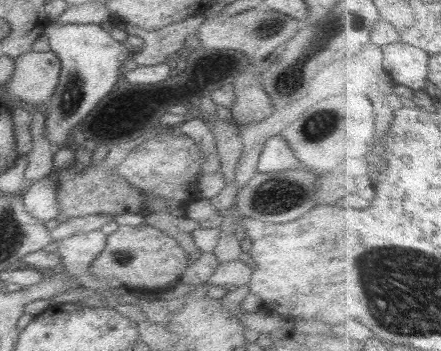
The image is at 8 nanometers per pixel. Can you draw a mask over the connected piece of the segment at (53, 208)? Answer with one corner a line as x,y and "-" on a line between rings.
51,171
41,179
27,184
28,189
22,193
22,203
26,212
44,224
58,219
60,207
54,195
58,185
56,173

